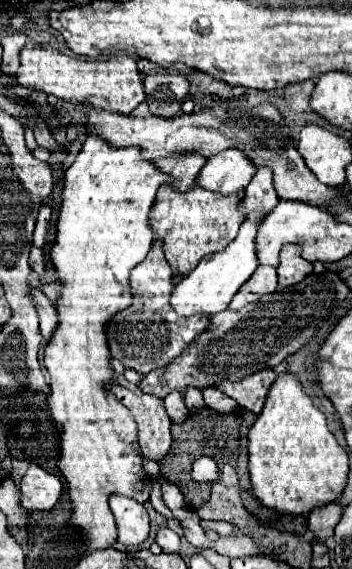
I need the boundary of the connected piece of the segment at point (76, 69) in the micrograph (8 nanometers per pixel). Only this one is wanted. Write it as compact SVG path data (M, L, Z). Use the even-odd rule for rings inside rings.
M28 49L20 51L20 67L16 71L16 83L22 87L44 91L46 95L56 95L62 101L92 105L98 109L130 115L138 103L144 101L142 77L136 69L136 61L128 55L116 55L108 61L78 61L66 57L56 49Z

